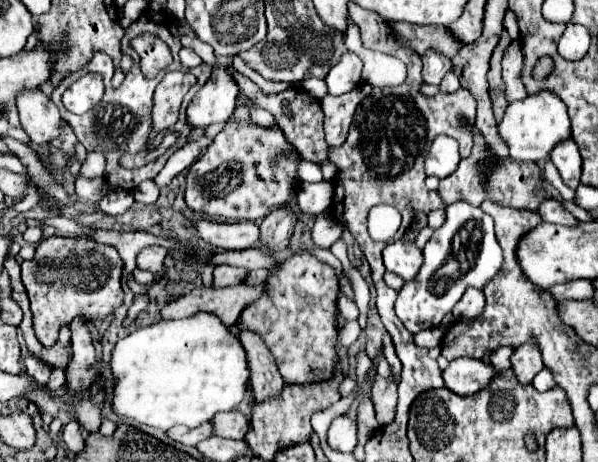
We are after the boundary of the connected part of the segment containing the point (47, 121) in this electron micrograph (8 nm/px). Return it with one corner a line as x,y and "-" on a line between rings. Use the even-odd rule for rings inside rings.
23,90
17,96
17,108
23,130
35,144
53,144
61,138
63,118
59,108
39,90

